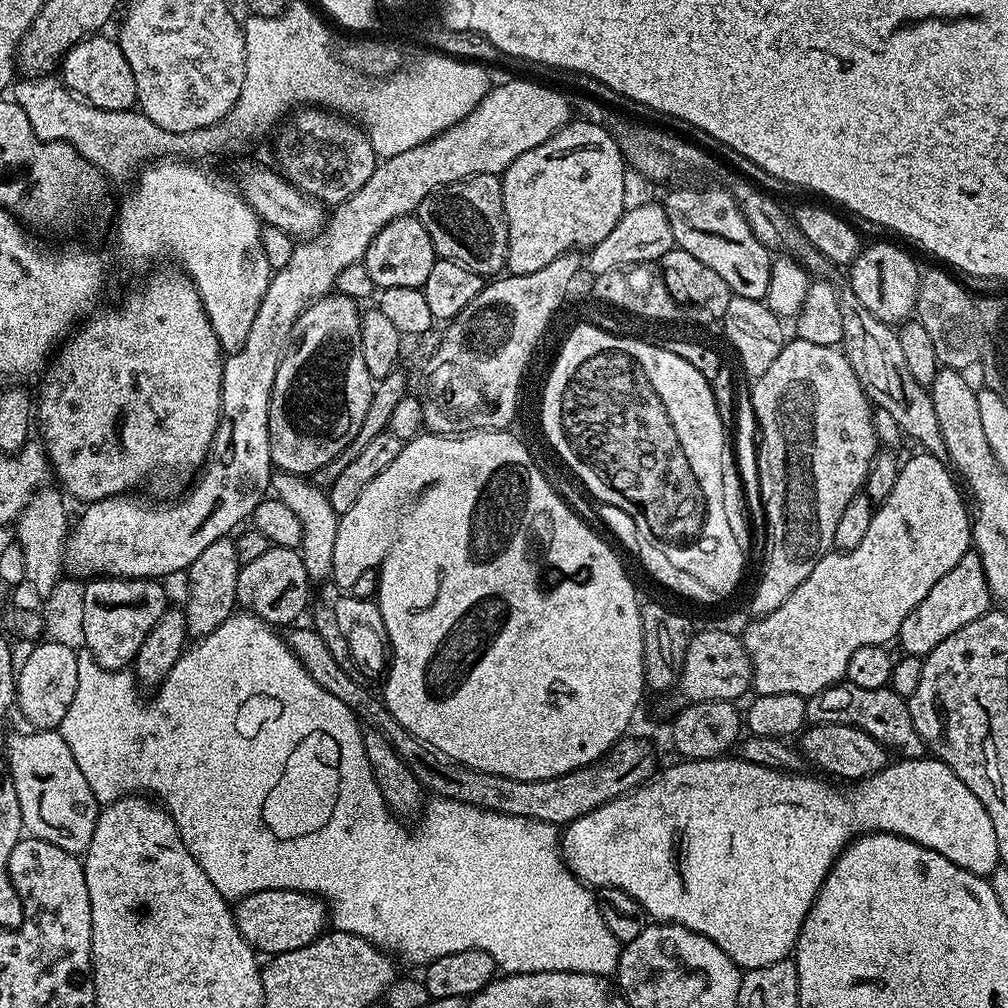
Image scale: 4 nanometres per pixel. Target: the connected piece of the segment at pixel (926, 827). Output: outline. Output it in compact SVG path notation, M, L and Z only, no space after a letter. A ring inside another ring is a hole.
M717 758L715 760L686 760L681 759L680 764L672 764L664 773L661 771L655 778L643 783L640 787L629 792L627 796L619 796L602 806L598 810L590 810L590 814L582 814L574 823L567 825L562 832L562 855L564 863L579 880L593 889L618 888L628 892L634 897L645 913L653 921L681 924L714 942L734 963L742 970L770 966L770 962L785 959L795 949L796 939L802 930L802 922L816 901L818 890L828 877L828 872L836 864L840 853L856 839L870 832L889 832L895 836L905 836L913 844L926 846L928 851L937 852L941 860L954 862L956 868L971 872L973 876L981 878L991 877L998 867L1000 855L998 842L994 834L994 826L978 798L970 794L966 782L950 770L942 761L935 758L921 758L918 760L897 759L889 763L878 774L868 776L859 781L855 787L848 786L843 792L835 788L827 779L816 776L804 776L800 772L779 772L766 766L758 766L754 762L746 762L739 758Z

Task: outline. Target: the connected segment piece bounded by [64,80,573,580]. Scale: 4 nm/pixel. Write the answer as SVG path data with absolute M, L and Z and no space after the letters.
M508 80L505 84L499 84L489 88L482 102L478 102L476 109L464 120L451 124L445 132L441 132L425 144L414 146L414 150L405 150L403 154L394 154L394 158L380 160L374 174L370 174L366 186L362 186L362 190L355 192L350 199L335 205L325 219L324 227L315 236L293 247L290 262L273 271L272 281L269 282L266 294L262 298L262 306L258 314L254 314L250 332L246 334L239 347L225 359L222 370L224 403L220 424L216 427L216 436L212 439L204 467L200 469L191 485L193 488L173 504L151 504L150 501L136 496L140 494L125 494L91 501L85 507L88 509L81 514L80 521L77 524L75 521L71 525L68 540L64 543L64 572L67 575L84 576L83 578L115 576L125 580L155 580L172 576L175 572L183 573L194 562L194 558L198 558L198 554L206 550L206 546L231 537L251 517L255 508L269 495L274 475L268 441L270 398L280 359L283 358L284 349L292 339L292 327L296 319L314 301L321 300L335 289L336 276L342 274L346 266L354 266L363 261L370 242L374 242L382 226L403 216L413 215L422 198L443 188L445 184L453 184L478 174L500 176L510 166L510 162L518 158L518 154L526 154L526 150L542 146L542 142L546 142L559 128L569 123L573 115L567 98L544 84L535 84L532 80Z

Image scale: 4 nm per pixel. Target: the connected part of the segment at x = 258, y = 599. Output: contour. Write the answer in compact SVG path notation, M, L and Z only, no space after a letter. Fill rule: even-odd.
M270 546L266 554L261 554L258 559L241 567L238 574L238 598L237 605L243 611L250 612L259 620L264 620L273 626L292 626L310 604L310 592L308 596L308 571L304 565L299 551L294 548L278 548Z

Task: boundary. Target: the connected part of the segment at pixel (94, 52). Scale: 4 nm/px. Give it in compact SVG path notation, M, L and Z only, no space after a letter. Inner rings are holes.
M97 34L78 42L64 55L63 72L62 81L67 89L102 110L126 111L137 107L134 70L130 70L130 62L126 62L126 54L122 54L115 39L107 40L104 34Z

